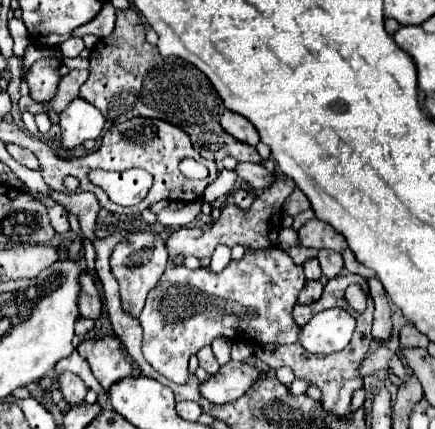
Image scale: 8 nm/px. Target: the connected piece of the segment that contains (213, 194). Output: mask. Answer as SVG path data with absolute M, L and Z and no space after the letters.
M230 170L222 172L222 176L204 192L204 200L206 200L206 202L214 202L218 196L228 194L228 192L232 190L234 182L236 182L236 174L234 174L234 172L230 172Z

